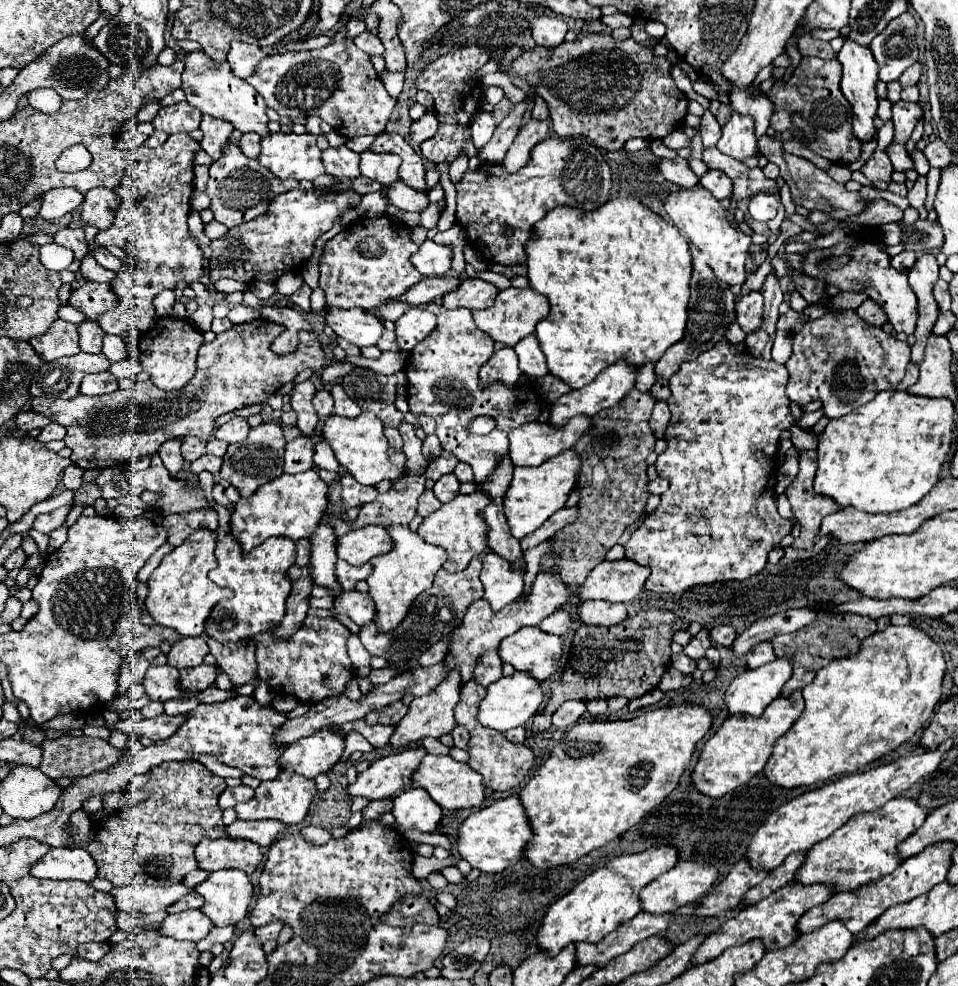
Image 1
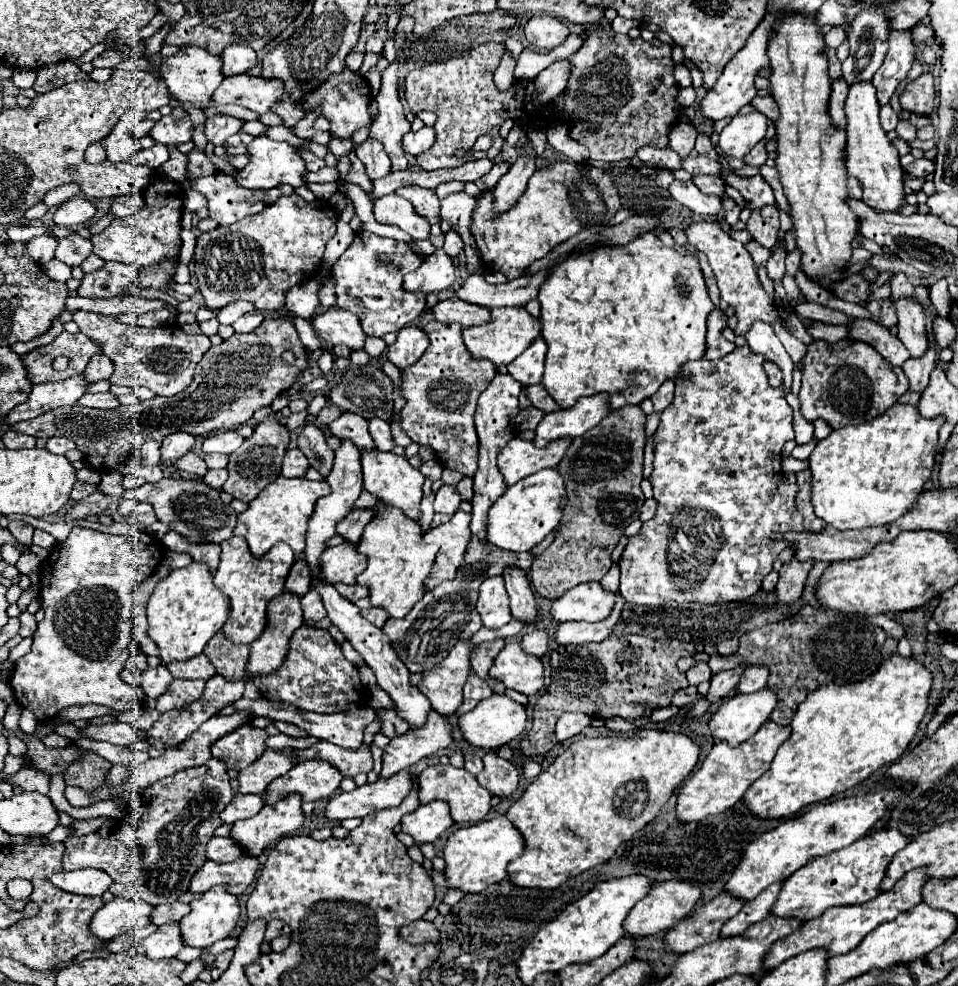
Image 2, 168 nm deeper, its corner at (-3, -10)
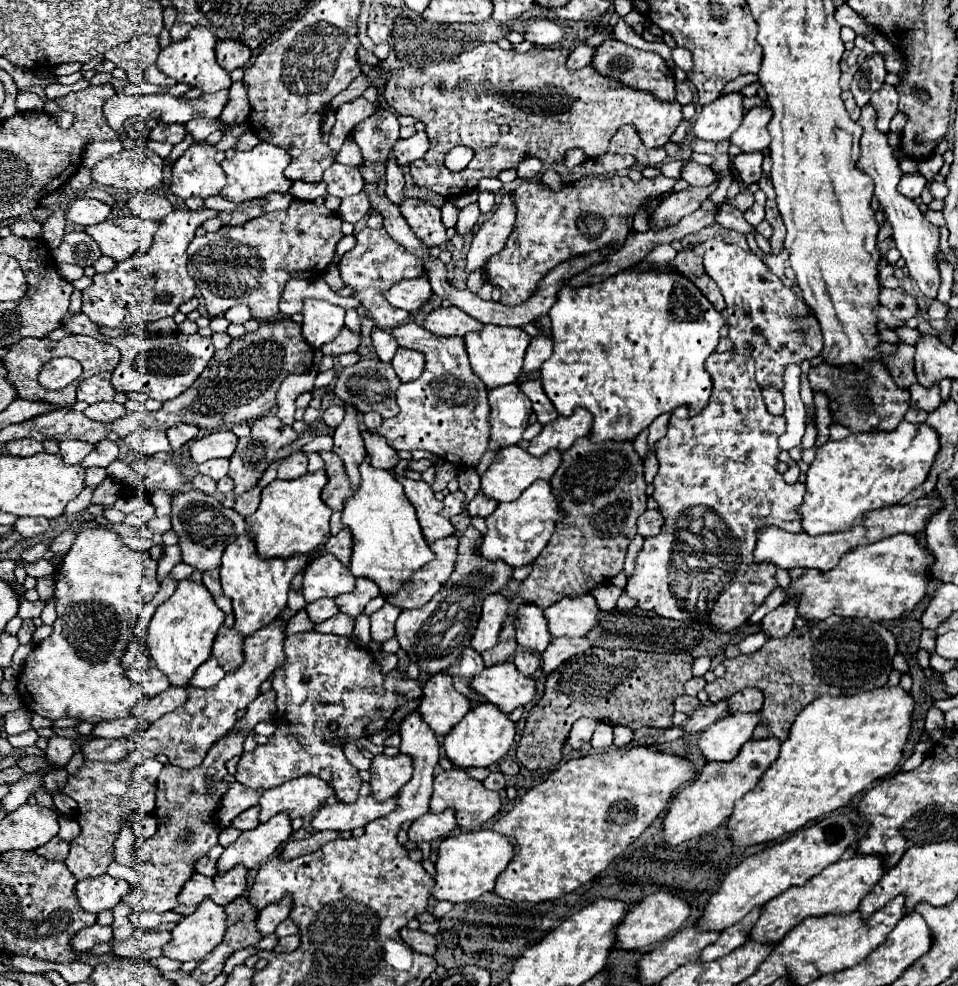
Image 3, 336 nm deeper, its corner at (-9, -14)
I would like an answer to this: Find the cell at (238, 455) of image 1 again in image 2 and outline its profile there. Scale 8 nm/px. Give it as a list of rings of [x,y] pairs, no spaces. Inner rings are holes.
[[[266,418],[254,426],[254,432],[250,438],[244,440],[244,444],[228,456],[228,480],[224,484],[224,492],[228,492],[232,498],[242,502],[252,502],[272,480],[280,476],[280,466],[284,452],[288,448],[288,428],[280,424],[276,418]]]

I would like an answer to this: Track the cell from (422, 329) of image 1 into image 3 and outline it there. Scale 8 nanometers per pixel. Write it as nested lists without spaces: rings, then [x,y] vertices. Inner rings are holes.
[[[398,348],[392,360],[392,368],[396,370],[402,382],[416,380],[424,368],[424,354],[418,350],[410,350],[410,348]]]

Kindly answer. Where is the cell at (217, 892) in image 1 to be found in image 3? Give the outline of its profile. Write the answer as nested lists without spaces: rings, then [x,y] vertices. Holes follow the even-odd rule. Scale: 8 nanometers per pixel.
[[[204,900],[172,930],[172,944],[164,948],[164,956],[180,962],[202,960],[220,944],[226,928],[224,906]]]

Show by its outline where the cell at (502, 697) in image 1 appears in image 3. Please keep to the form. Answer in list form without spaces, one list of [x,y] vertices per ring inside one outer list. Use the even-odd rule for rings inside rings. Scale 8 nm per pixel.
[[[478,704],[474,706],[464,718],[462,722],[458,722],[444,740],[444,750],[448,754],[448,758],[454,762],[454,766],[458,768],[468,768],[468,766],[492,766],[498,760],[502,760],[516,736],[516,722],[510,720],[510,716],[506,712],[500,712],[500,708],[496,708],[494,704]]]

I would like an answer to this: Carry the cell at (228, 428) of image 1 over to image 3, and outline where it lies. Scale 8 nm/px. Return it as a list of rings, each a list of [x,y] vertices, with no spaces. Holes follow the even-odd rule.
[[[230,430],[208,432],[192,444],[190,456],[198,464],[212,460],[212,458],[230,458],[232,452],[236,450],[236,444],[238,444],[238,438]]]

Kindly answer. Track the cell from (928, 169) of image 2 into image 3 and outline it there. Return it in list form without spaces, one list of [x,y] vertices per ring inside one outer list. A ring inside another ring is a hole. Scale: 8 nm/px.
[[[910,172],[910,174],[902,176],[902,180],[898,184],[898,190],[904,196],[908,196],[908,198],[914,200],[914,198],[920,196],[920,192],[924,190],[924,186],[926,186],[926,178],[920,172]]]

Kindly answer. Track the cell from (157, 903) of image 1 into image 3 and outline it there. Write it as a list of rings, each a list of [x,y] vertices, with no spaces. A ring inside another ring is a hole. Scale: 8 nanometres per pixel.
[[[94,924],[94,926],[90,926],[90,928],[80,930],[80,932],[72,938],[72,946],[74,946],[74,950],[84,952],[84,950],[90,950],[90,948],[94,948],[96,944],[102,944],[102,942],[108,942],[108,940],[112,940],[112,926]]]

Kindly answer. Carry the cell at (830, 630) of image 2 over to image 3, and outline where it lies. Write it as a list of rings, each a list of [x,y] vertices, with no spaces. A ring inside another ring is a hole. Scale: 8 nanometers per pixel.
[[[832,616],[828,622],[808,622],[800,630],[792,630],[784,638],[770,638],[758,652],[754,654],[740,654],[736,658],[726,658],[722,664],[726,666],[726,674],[722,678],[716,678],[714,682],[706,684],[704,690],[710,696],[710,702],[718,702],[722,698],[732,696],[736,690],[746,686],[762,688],[766,700],[762,706],[762,722],[754,730],[754,740],[778,736],[782,742],[788,738],[790,726],[794,718],[818,696],[830,694],[830,696],[852,696],[860,692],[868,692],[874,688],[880,688],[888,682],[888,674],[892,670],[892,658],[896,654],[896,640],[892,632],[888,632],[882,624],[872,622],[868,618],[838,618]]]

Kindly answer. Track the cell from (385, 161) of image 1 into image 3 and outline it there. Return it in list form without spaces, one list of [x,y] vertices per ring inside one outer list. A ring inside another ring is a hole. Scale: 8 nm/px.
[[[380,110],[354,128],[354,142],[366,162],[382,164],[388,160],[392,144],[400,138],[398,130],[398,116],[390,110]]]

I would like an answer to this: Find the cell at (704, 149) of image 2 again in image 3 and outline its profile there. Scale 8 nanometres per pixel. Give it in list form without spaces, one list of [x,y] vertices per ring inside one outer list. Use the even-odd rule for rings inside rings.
[[[760,190],[760,194],[754,194],[754,204],[744,212],[744,216],[756,228],[764,220],[764,214],[766,214],[766,194]]]

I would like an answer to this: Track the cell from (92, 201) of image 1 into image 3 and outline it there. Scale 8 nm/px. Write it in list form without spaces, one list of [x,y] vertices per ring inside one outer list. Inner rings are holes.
[[[138,192],[126,202],[126,206],[133,216],[146,220],[164,218],[174,212],[174,206],[168,202],[168,198],[156,192]]]

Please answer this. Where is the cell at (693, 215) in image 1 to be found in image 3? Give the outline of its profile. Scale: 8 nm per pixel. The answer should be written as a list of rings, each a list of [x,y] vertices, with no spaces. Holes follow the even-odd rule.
[[[720,238],[706,240],[700,246],[704,250],[704,268],[706,268],[708,276],[712,276],[712,280],[718,284],[728,310],[734,312],[734,314],[728,314],[730,340],[734,342],[736,348],[748,348],[752,352],[752,356],[756,360],[756,382],[760,384],[760,388],[774,386],[780,390],[782,388],[782,370],[786,364],[790,364],[790,362],[800,364],[806,358],[812,360],[822,350],[822,336],[820,336],[820,326],[818,326],[816,316],[812,316],[812,310],[808,308],[808,304],[800,302],[794,296],[794,292],[788,286],[784,286],[780,282],[780,278],[774,276],[756,254],[736,248],[736,244],[728,244]]]

